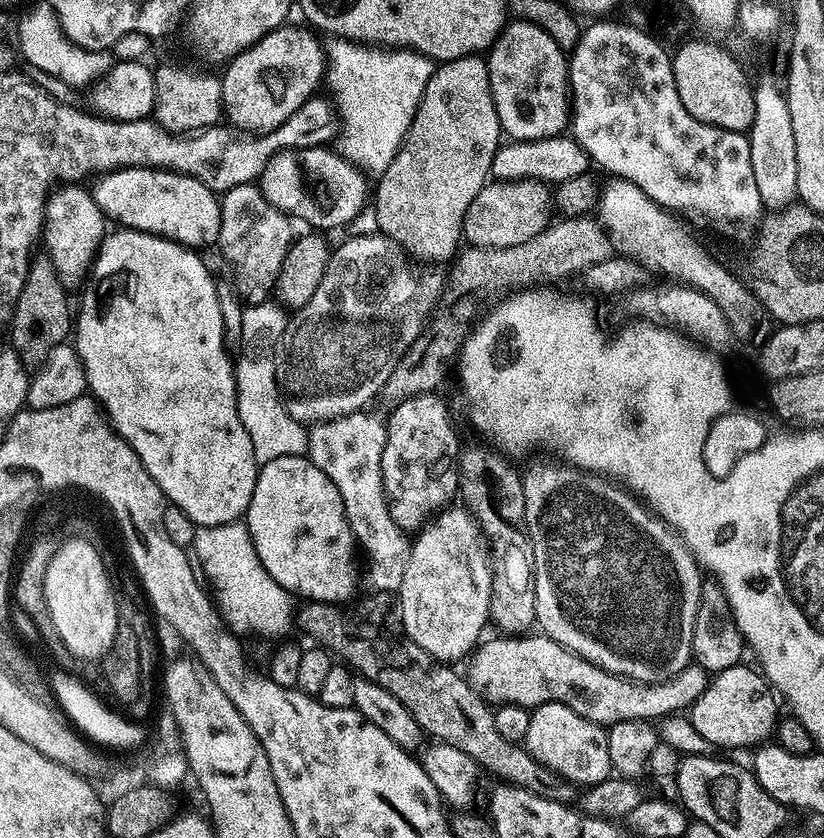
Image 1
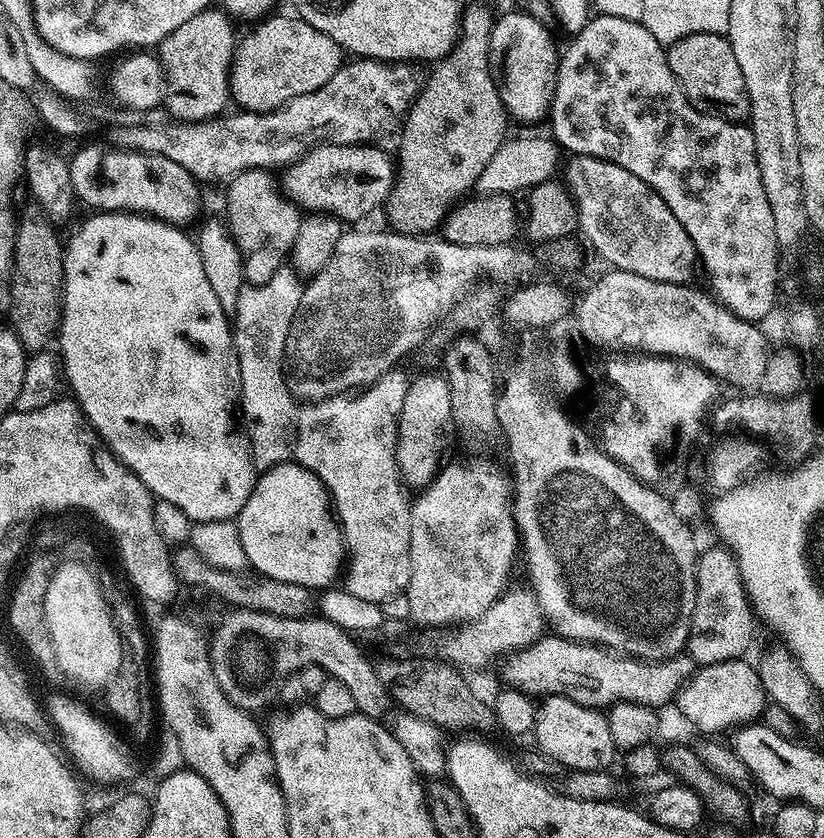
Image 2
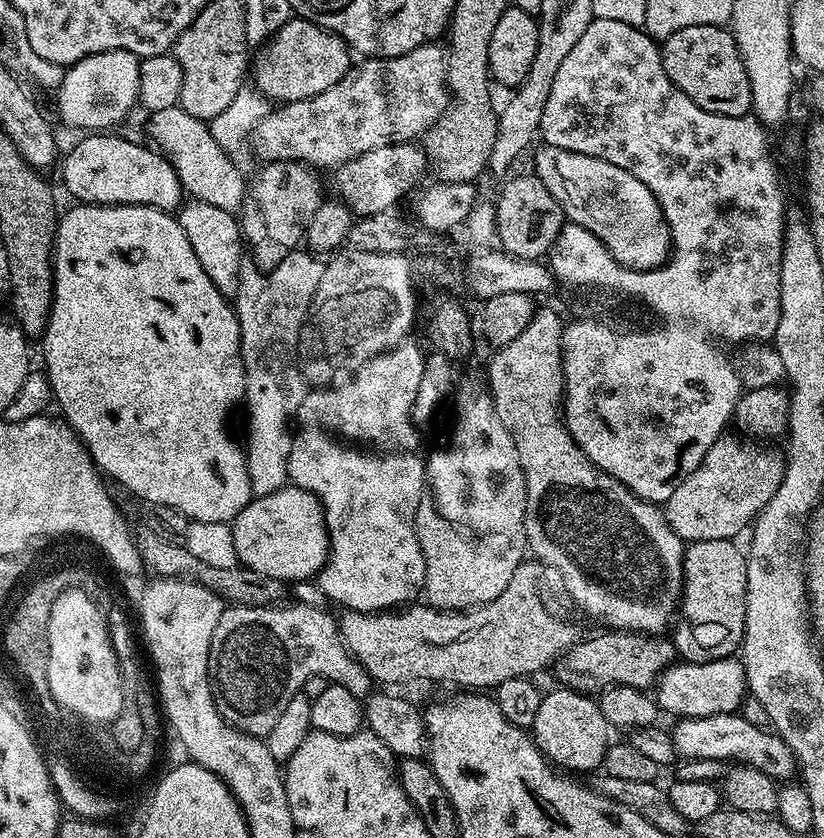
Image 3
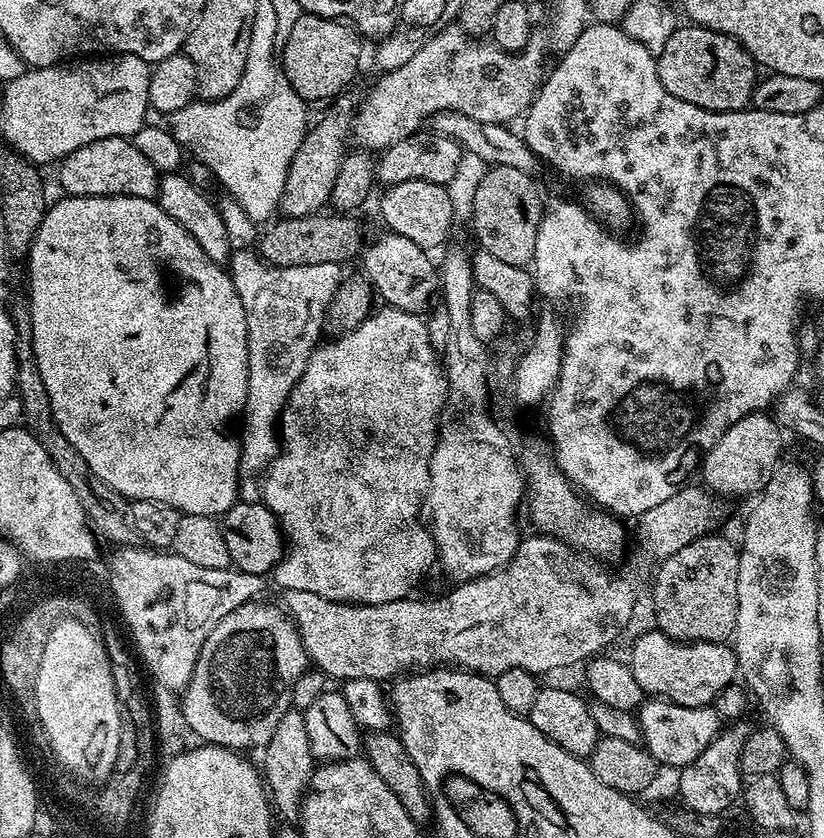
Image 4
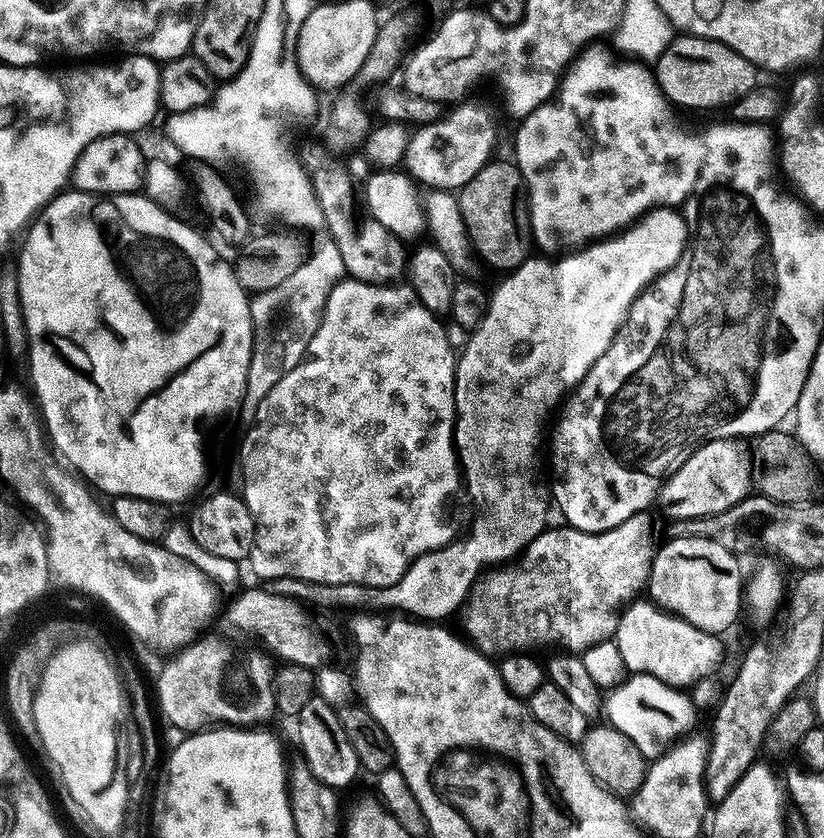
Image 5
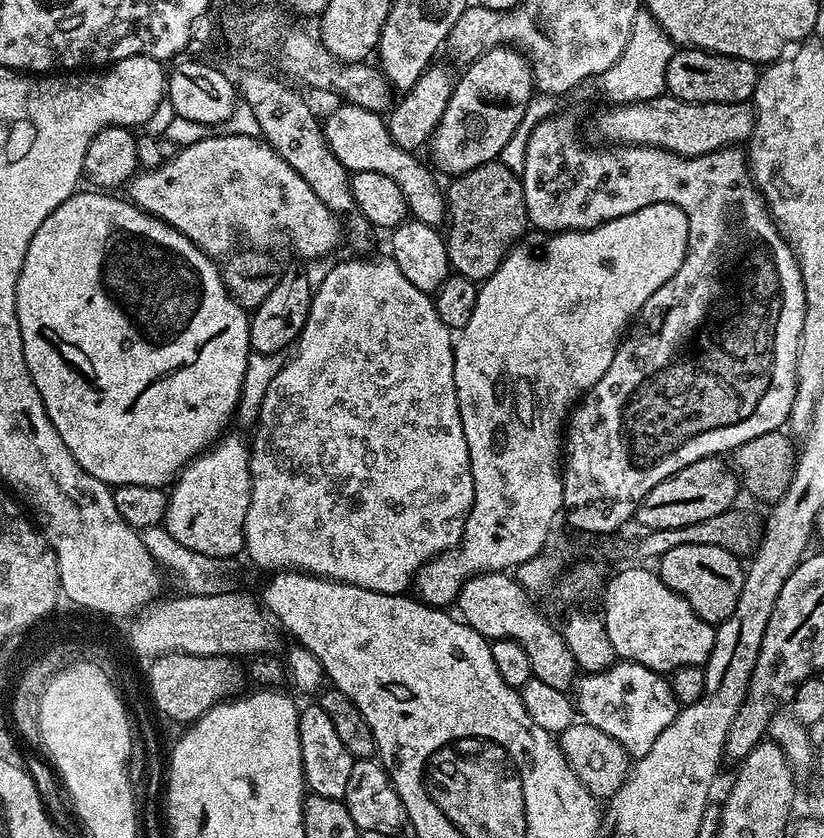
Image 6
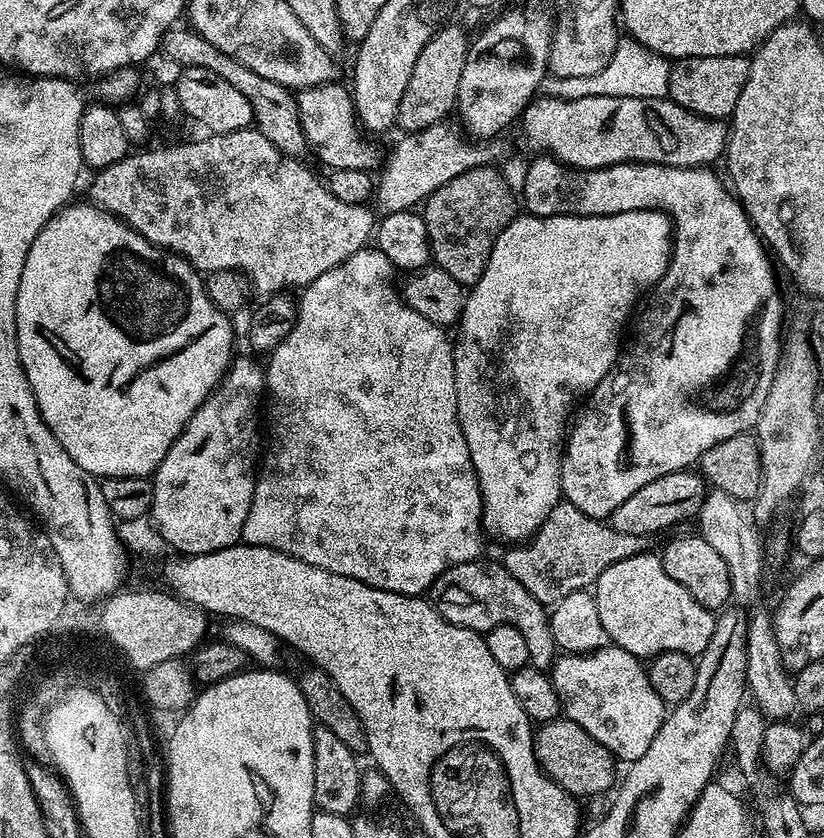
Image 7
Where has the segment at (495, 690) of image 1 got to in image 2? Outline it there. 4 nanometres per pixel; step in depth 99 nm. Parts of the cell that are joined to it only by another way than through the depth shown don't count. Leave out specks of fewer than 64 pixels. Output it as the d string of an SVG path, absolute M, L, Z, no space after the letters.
M555 634L547 635L541 640L533 639L528 647L511 653L503 661L503 683L507 687L517 688L533 698L565 696L597 710L607 710L613 704L638 704L658 709L664 704L673 703L698 670L692 657L687 654L647 662L609 652L607 648L594 644L565 640Z

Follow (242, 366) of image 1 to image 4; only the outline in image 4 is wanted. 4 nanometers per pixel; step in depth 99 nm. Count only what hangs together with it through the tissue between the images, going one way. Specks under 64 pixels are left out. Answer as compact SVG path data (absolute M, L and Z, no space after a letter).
M237 247L230 257L230 275L234 290L238 290L242 298L248 327L248 396L242 409L244 433L238 436L238 496L245 504L254 504L261 499L260 479L278 451L281 411L289 393L306 370L314 342L321 339L320 327L325 327L328 304L342 283L339 264L279 268L261 258L253 249L252 252L248 248Z

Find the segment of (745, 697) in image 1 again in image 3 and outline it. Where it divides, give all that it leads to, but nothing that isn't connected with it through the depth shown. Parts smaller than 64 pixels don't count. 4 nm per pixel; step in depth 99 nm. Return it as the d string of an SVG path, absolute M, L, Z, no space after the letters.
M735 655L701 664L677 662L661 674L654 685L654 699L661 713L669 712L672 718L713 716L736 712L741 707L748 683L743 663Z

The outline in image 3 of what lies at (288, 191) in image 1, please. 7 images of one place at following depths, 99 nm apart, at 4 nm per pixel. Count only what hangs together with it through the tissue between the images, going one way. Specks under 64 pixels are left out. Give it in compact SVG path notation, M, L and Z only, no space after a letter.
M412 142L382 146L382 150L370 150L370 154L362 154L331 169L332 188L336 191L333 193L343 200L357 217L373 216L395 209L396 203L419 182L424 168L426 172L423 147Z

